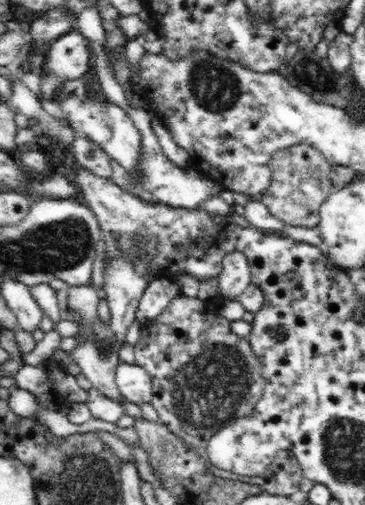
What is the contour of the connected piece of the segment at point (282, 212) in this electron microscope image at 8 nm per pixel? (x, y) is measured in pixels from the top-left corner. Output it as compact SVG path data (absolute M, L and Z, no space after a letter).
M296 144L284 150L276 150L270 160L270 169L272 169L272 180L264 187L261 193L256 197L269 210L274 218L281 220L284 226L304 226L304 228L314 228L321 220L319 214L322 203L328 198L328 195L334 190L332 183L332 174L338 164L330 162L317 147L307 144Z

